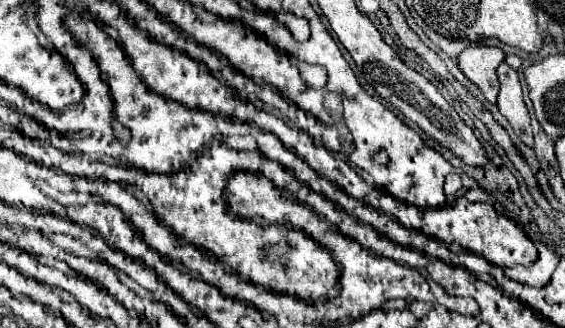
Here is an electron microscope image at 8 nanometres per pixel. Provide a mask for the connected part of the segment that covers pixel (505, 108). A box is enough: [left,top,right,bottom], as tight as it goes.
[498,63,532,147]

